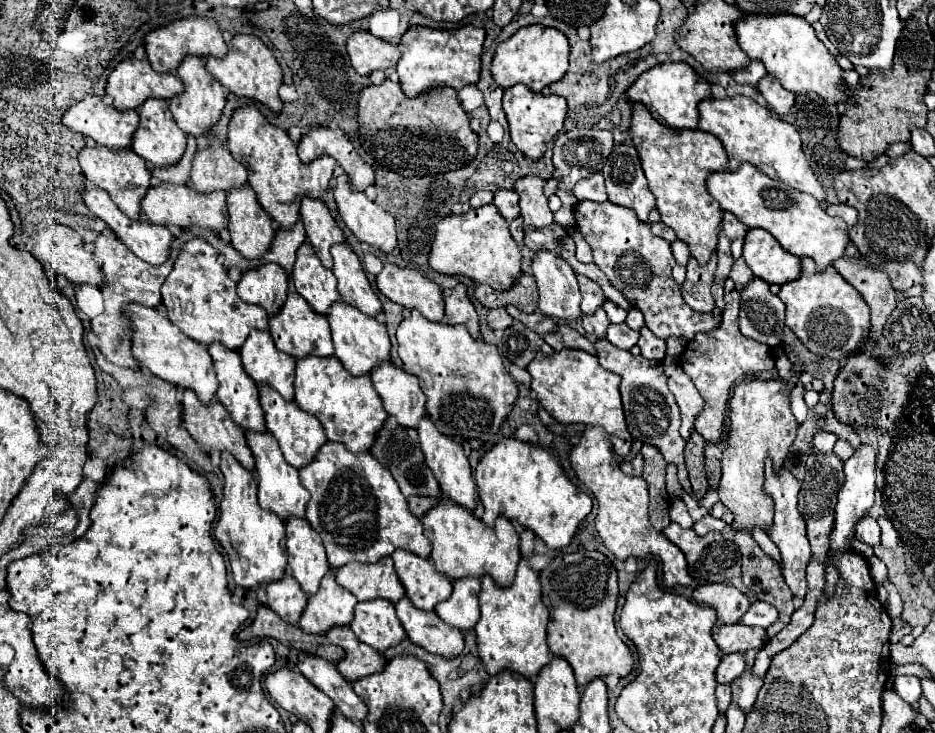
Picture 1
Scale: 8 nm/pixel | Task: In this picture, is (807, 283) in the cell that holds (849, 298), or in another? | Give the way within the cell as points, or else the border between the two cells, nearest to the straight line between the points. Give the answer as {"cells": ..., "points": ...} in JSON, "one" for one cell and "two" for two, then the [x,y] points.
{"cells":"one","points":[[835,301],[826,292]]}

